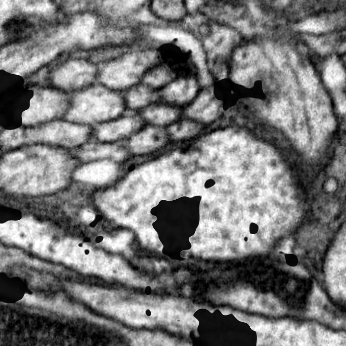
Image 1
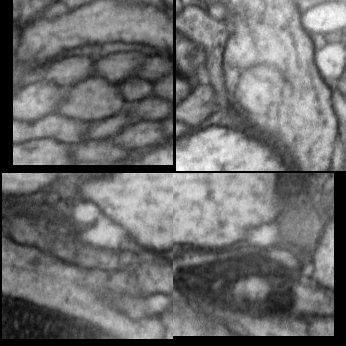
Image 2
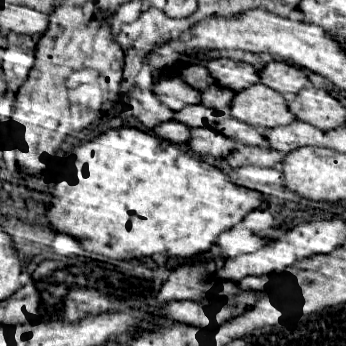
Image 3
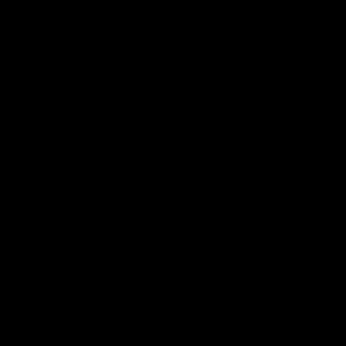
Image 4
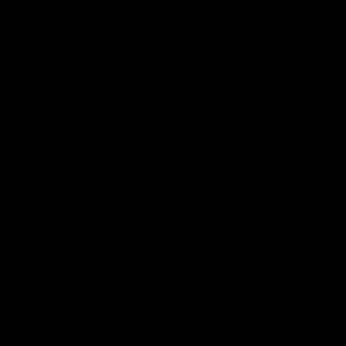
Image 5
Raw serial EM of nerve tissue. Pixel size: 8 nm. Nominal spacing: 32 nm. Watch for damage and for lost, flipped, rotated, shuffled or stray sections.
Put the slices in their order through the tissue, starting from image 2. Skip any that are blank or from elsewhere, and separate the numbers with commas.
2, 3, 1

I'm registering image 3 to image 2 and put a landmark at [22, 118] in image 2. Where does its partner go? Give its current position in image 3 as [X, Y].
[335, 126]

